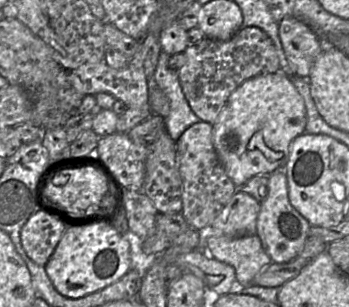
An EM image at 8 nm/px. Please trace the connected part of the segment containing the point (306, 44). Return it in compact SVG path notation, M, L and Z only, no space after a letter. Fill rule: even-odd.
M294 17L279 22L279 37L293 74L308 78L325 44L306 24Z

